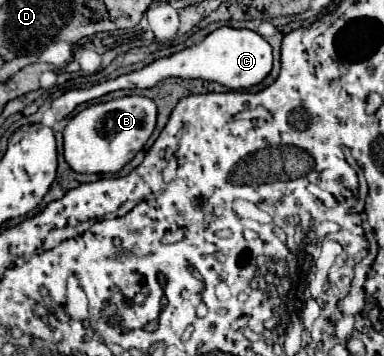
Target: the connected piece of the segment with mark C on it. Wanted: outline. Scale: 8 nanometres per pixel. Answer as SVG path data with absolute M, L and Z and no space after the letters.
M220 27L216 31L212 31L210 35L206 35L200 43L192 45L192 47L186 47L178 53L172 53L168 57L162 57L162 59L156 59L152 61L150 65L134 71L134 73L126 73L126 75L120 75L118 79L110 79L110 81L104 81L104 83L98 83L98 85L92 85L88 89L72 89L72 91L66 91L64 95L60 95L58 99L52 101L52 111L56 113L58 119L64 119L68 117L78 105L86 103L86 101L92 101L92 99L98 99L106 93L112 93L112 91L118 91L118 89L132 89L134 87L140 87L140 89L146 89L146 87L154 87L156 83L168 79L168 77L182 77L182 79L206 79L206 81L216 81L216 83L222 83L230 89L246 89L246 87L252 87L252 85L258 85L272 69L272 47L268 45L268 41L264 37L260 37L258 33L250 31L250 29L234 29L234 27Z

